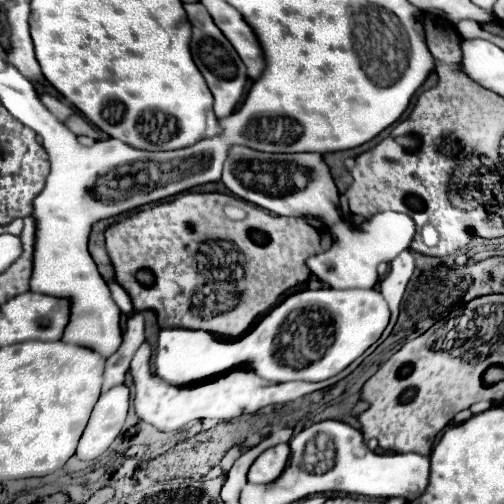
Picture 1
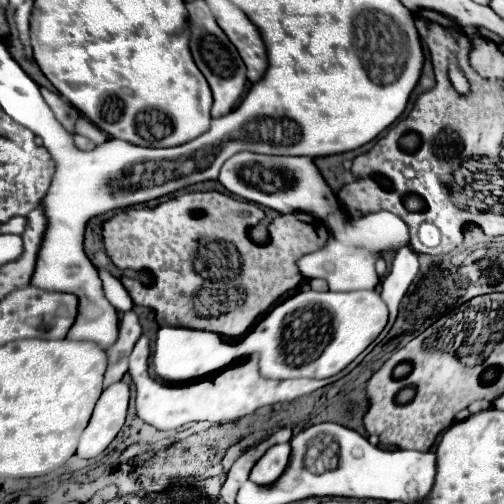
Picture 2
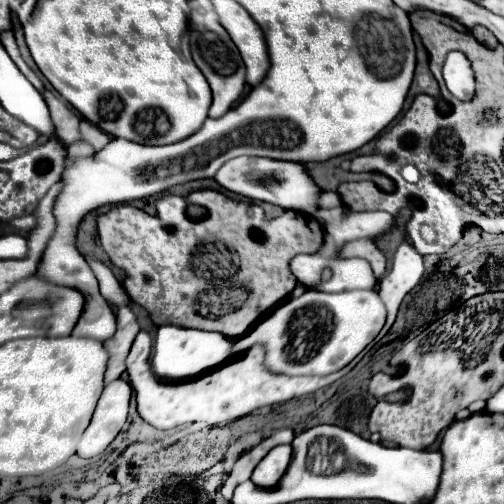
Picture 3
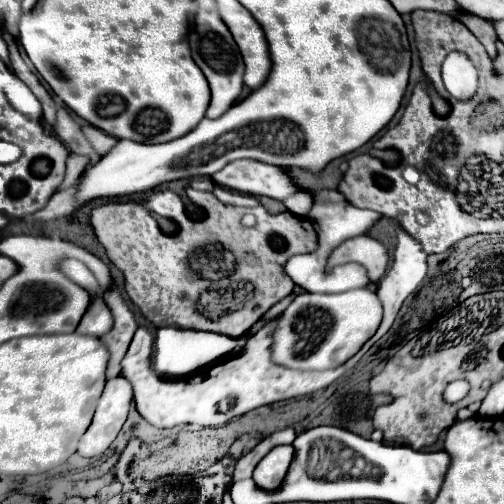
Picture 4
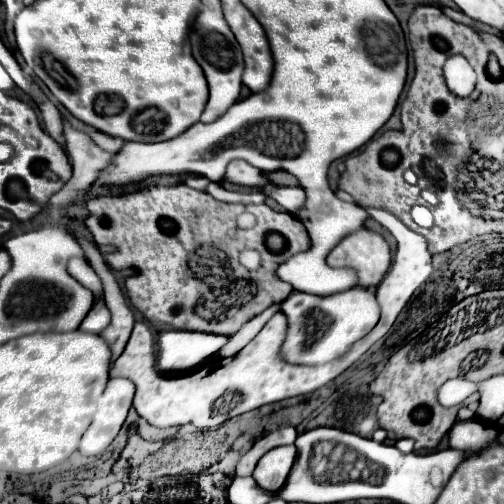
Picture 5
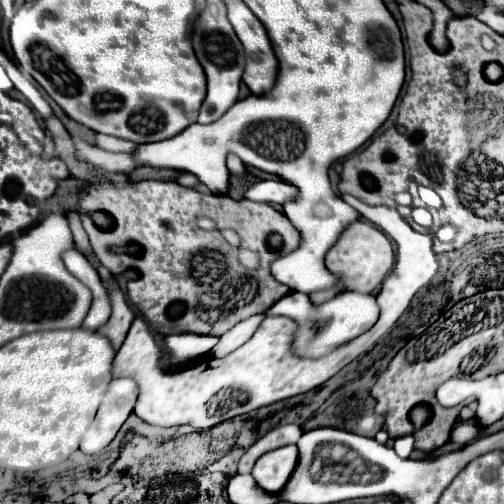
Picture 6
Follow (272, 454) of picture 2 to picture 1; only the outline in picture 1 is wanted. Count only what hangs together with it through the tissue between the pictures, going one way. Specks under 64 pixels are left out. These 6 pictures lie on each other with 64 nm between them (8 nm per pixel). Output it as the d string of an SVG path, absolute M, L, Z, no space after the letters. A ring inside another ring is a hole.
M288 443L278 444L274 448L268 448L258 456L258 460L248 470L248 482L252 484L266 484L280 476L280 472L286 466L290 454Z

